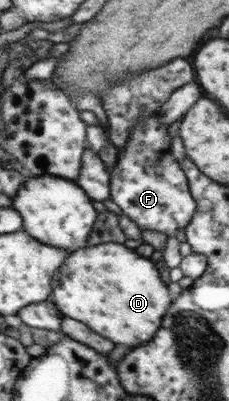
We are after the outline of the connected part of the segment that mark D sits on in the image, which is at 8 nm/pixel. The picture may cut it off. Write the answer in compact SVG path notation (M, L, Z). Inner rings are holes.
M110 242L72 252L52 280L52 288L54 302L66 318L74 318L110 342L124 346L152 340L170 306L168 290L152 262L122 244Z

